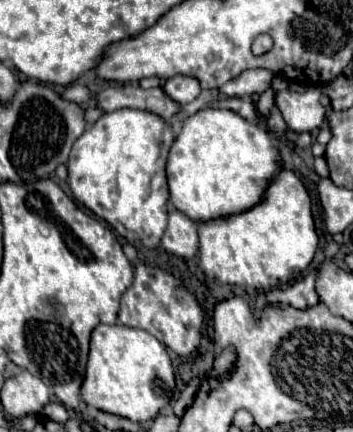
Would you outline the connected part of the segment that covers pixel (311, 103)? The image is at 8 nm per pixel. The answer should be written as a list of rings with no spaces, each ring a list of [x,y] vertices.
[[[312,86],[304,94],[280,90],[274,94],[274,104],[280,108],[290,130],[298,134],[310,132],[324,122],[324,106],[318,102],[320,94],[320,86]]]

